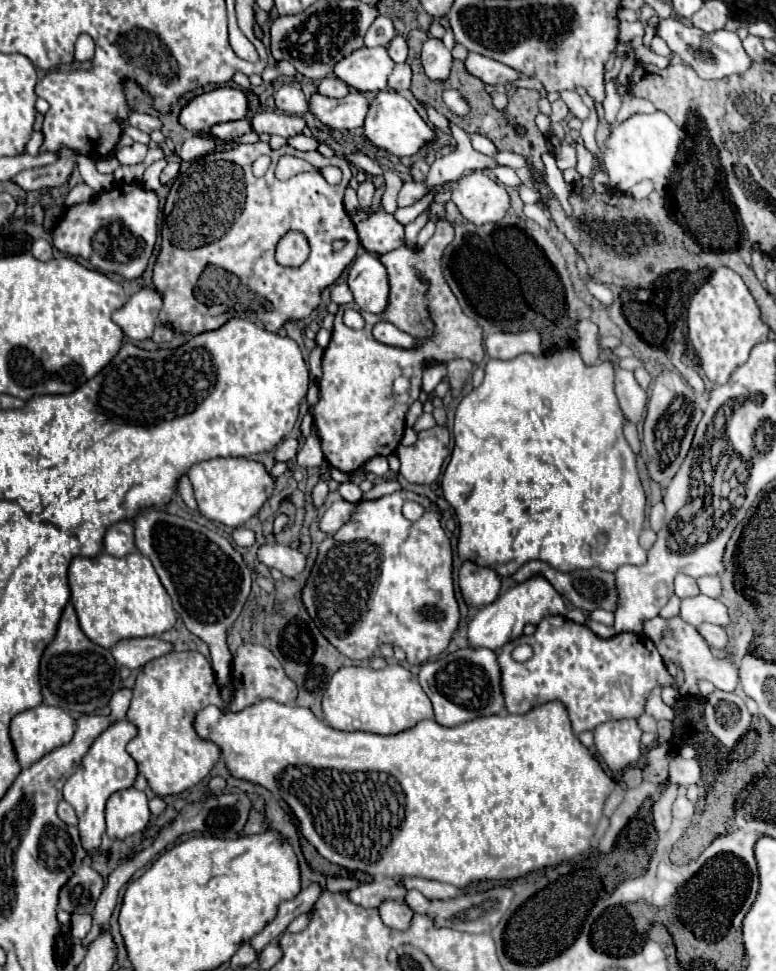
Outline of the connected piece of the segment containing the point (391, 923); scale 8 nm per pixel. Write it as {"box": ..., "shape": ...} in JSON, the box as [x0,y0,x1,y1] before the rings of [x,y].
{"box":[378,899,414,929],"shape":[[[394,899],[382,901],[378,911],[380,911],[384,925],[388,925],[392,929],[406,929],[414,915],[412,909],[408,909],[408,905],[404,905],[404,901],[394,901]]]}

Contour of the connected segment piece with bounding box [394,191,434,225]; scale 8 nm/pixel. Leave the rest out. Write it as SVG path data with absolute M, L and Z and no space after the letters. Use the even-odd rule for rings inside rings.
M428 191L420 201L416 201L414 205L410 205L410 207L404 207L404 209L398 209L396 213L394 213L394 217L398 219L398 223L402 223L402 225L408 225L410 221L414 221L430 203L432 203L432 199L434 199L434 191Z

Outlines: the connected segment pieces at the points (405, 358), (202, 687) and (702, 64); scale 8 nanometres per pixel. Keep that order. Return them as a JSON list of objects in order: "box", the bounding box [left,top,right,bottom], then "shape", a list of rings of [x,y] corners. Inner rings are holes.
[{"box":[312,219,482,471],"shape":[[[438,219],[436,233],[426,241],[424,247],[410,249],[400,245],[398,249],[380,255],[380,263],[388,269],[392,293],[384,313],[372,315],[360,311],[366,321],[364,329],[354,331],[342,323],[344,309],[352,305],[338,307],[332,339],[322,357],[320,399],[312,411],[324,457],[332,467],[340,471],[354,471],[372,457],[388,457],[398,449],[406,427],[406,413],[422,391],[424,367],[446,363],[458,357],[470,359],[474,365],[482,363],[482,327],[460,309],[456,295],[452,289],[448,289],[448,283],[440,271],[440,257],[452,243],[452,237],[454,225]],[[378,321],[394,323],[400,331],[416,337],[418,345],[412,349],[402,349],[378,343],[372,337],[372,327]],[[398,375],[410,379],[410,389],[404,395],[394,395],[392,391],[392,381]]]},{"box":[126,651,230,797],"shape":[[[172,651],[146,663],[138,673],[128,709],[128,721],[138,727],[138,737],[126,745],[126,751],[158,797],[176,795],[194,787],[220,759],[218,745],[202,739],[194,729],[196,713],[208,705],[216,705],[222,711],[230,709],[220,697],[210,661],[198,651]]]},{"box":[656,17,752,79],"shape":[[[666,17],[660,19],[656,37],[664,39],[666,45],[670,47],[670,51],[686,65],[690,65],[702,79],[724,79],[730,75],[740,75],[746,73],[752,65],[748,53],[742,47],[740,37],[734,31],[726,31],[726,29],[718,29],[712,33],[704,33],[698,27],[686,25],[680,19],[674,17]]]}]

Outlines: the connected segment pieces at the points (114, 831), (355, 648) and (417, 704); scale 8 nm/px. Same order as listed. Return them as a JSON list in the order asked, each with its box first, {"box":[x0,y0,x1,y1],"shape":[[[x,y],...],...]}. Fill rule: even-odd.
[{"box":[106,787,148,839],"shape":[[[134,787],[116,791],[106,803],[106,833],[110,839],[132,837],[140,833],[148,821],[148,799]]]},{"box":[302,491,460,665],"shape":[[[396,491],[392,495],[384,495],[380,499],[374,499],[374,501],[360,501],[356,511],[352,513],[352,519],[342,525],[342,529],[330,537],[326,537],[320,545],[320,551],[318,551],[318,559],[316,559],[316,565],[306,581],[306,587],[302,591],[302,601],[310,613],[310,617],[314,619],[316,627],[324,633],[324,637],[346,657],[350,659],[370,659],[374,657],[378,645],[394,645],[394,647],[402,647],[406,651],[406,659],[412,663],[412,665],[422,665],[430,659],[436,659],[450,643],[456,627],[458,627],[458,621],[460,621],[460,609],[458,609],[458,603],[456,603],[456,595],[454,595],[454,579],[452,579],[452,545],[450,539],[446,537],[444,529],[442,529],[442,523],[440,523],[440,515],[436,511],[430,509],[432,507],[432,501],[428,497],[422,497],[422,495],[416,495],[412,491]],[[404,501],[418,501],[426,511],[424,515],[418,519],[418,521],[408,521],[404,515],[402,515],[402,505]]]},{"box":[322,663,432,735],"shape":[[[388,663],[376,671],[372,667],[342,667],[334,673],[322,699],[322,711],[330,727],[340,731],[370,731],[392,735],[414,727],[422,719],[432,719],[432,701],[414,677],[400,663]]]}]

